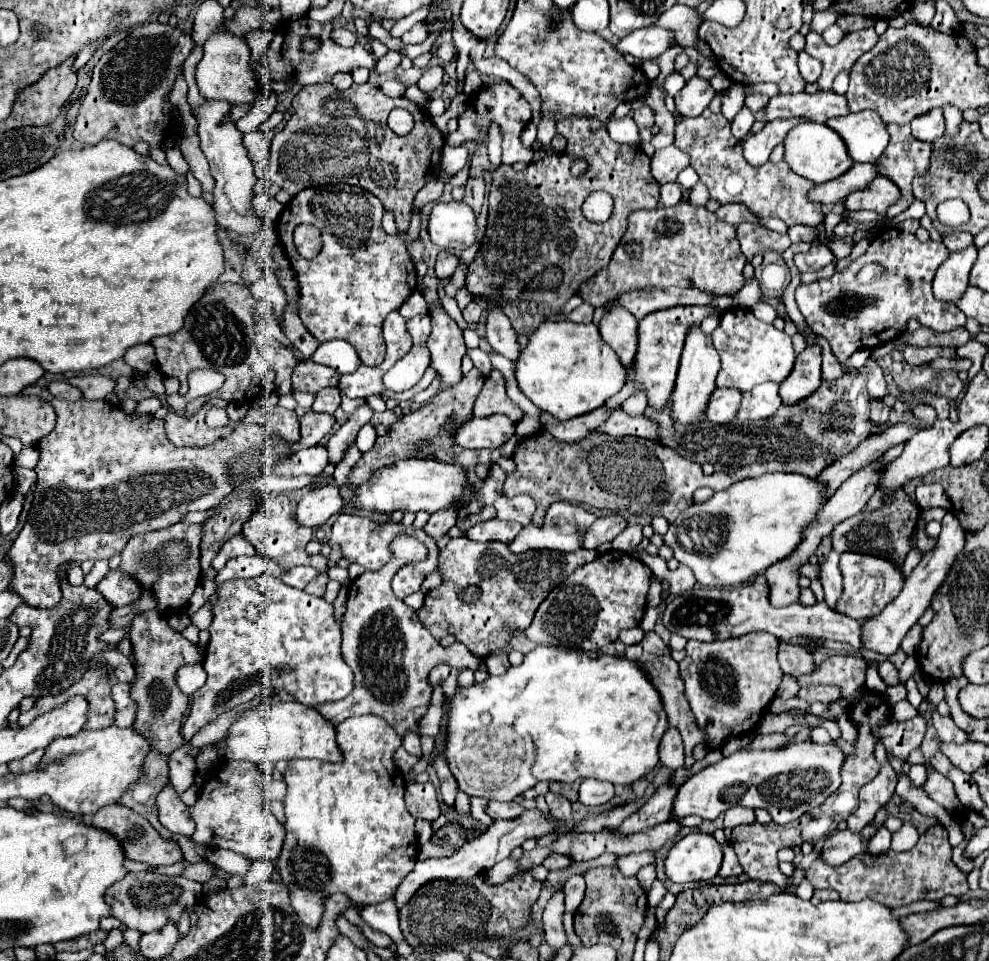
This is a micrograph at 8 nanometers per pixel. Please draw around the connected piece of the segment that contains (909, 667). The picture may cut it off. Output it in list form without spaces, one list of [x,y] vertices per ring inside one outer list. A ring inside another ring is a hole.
[[[908,656],[904,664],[898,671],[900,683],[904,684],[906,680],[911,675],[913,676],[915,672],[918,671],[919,669],[920,669],[920,665],[919,665],[918,659],[915,656]]]

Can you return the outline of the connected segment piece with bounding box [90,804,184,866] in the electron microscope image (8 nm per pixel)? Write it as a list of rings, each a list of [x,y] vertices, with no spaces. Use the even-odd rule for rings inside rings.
[[[114,804],[114,806],[108,806],[108,808],[100,808],[100,812],[96,812],[90,822],[92,822],[92,826],[104,828],[104,830],[112,832],[116,838],[120,838],[124,854],[130,860],[146,862],[150,866],[168,866],[168,864],[176,864],[176,862],[184,860],[182,850],[180,850],[180,846],[176,842],[164,842],[162,836],[154,830],[154,826],[146,818],[142,818],[140,814],[132,812],[126,806]]]

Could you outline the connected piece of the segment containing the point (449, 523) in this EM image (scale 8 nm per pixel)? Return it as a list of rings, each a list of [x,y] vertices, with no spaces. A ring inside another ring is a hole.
[[[456,508],[448,510],[448,512],[436,512],[436,514],[430,516],[428,524],[424,526],[424,532],[426,532],[430,538],[440,540],[442,536],[448,534],[448,530],[450,530],[452,526],[456,526],[456,516],[458,516],[458,510],[456,510]]]

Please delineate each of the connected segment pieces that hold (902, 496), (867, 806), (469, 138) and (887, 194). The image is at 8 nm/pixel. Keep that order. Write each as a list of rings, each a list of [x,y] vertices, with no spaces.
[[[904,490],[896,492],[892,504],[888,508],[882,508],[880,512],[868,512],[868,514],[856,514],[844,522],[840,522],[832,532],[832,548],[842,552],[860,552],[860,554],[874,554],[894,560],[896,564],[902,564],[906,554],[910,552],[908,538],[916,528],[918,520],[918,506],[914,506]]]
[[[882,743],[876,744],[874,755],[880,764],[880,774],[872,782],[860,788],[858,810],[848,818],[848,828],[856,832],[862,830],[878,812],[878,808],[884,806],[894,796],[894,788],[896,788],[896,772],[890,766]]]
[[[496,82],[496,84],[486,84],[482,86],[476,94],[470,98],[470,106],[464,110],[460,116],[460,126],[456,132],[446,136],[444,146],[460,146],[462,142],[474,142],[474,144],[488,144],[488,130],[490,124],[496,122],[500,126],[502,134],[502,164],[514,164],[514,162],[532,162],[532,154],[522,148],[520,144],[520,132],[526,128],[530,122],[530,106],[522,98],[522,94],[510,84],[510,82]]]
[[[878,176],[864,190],[852,192],[846,198],[848,210],[872,210],[878,216],[886,216],[886,210],[900,200],[900,188],[886,176]]]

